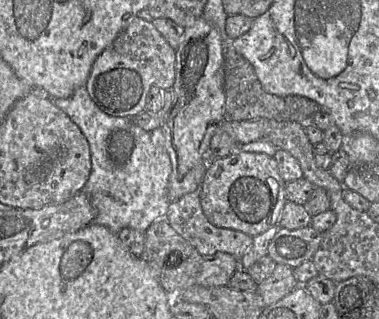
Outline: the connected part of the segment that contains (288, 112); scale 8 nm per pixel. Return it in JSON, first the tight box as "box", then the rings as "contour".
{"box":[224,40,320,123],"contour":[[[231,40],[227,43],[224,57],[224,90],[225,90],[225,121],[245,121],[258,118],[277,121],[295,121],[301,123],[304,119],[314,117],[320,110],[320,105],[300,95],[277,96],[267,93],[248,60],[234,49]]]}

